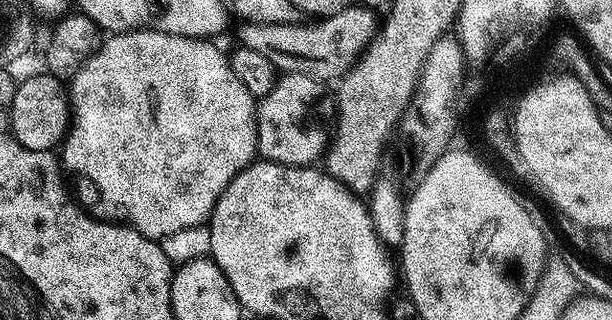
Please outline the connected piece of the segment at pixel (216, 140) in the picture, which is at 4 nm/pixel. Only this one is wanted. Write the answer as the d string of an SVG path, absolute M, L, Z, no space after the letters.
M128 30L126 34L114 34L106 37L91 57L77 69L71 79L67 93L71 103L71 125L69 133L59 150L59 158L64 169L70 175L78 174L86 178L95 189L101 193L105 202L110 202L117 210L125 213L124 221L143 236L160 240L171 232L179 232L183 228L195 228L206 225L209 215L213 213L219 196L243 172L252 166L257 153L257 107L258 103L247 92L247 87L241 83L239 76L229 63L229 54L217 47L218 43L204 38L188 38L175 36L158 30Z

